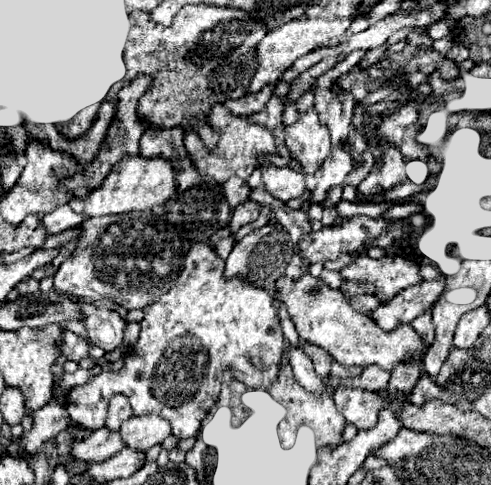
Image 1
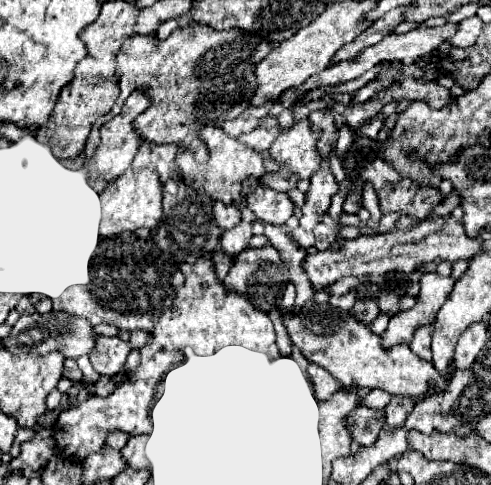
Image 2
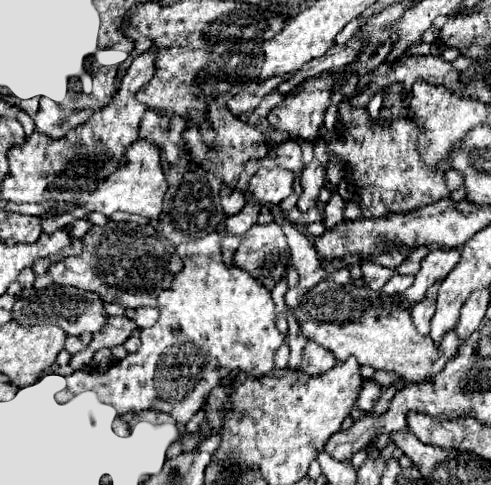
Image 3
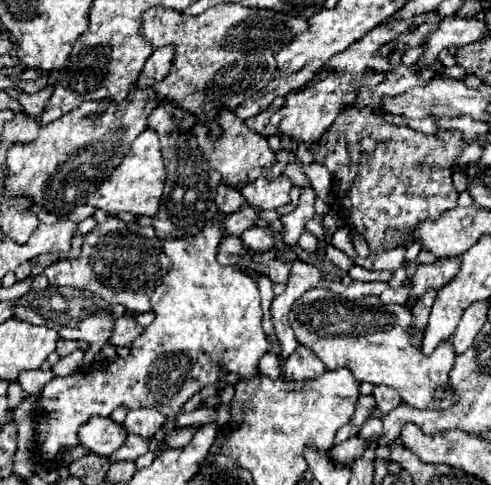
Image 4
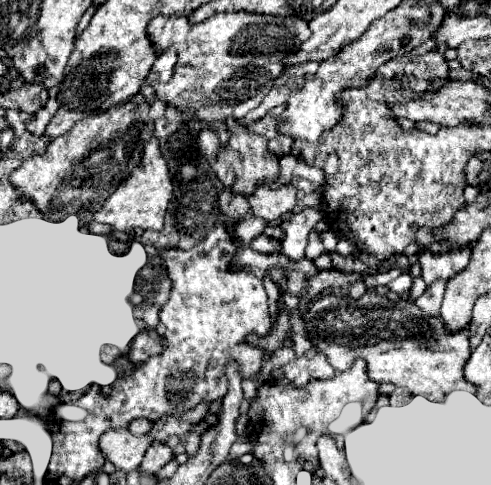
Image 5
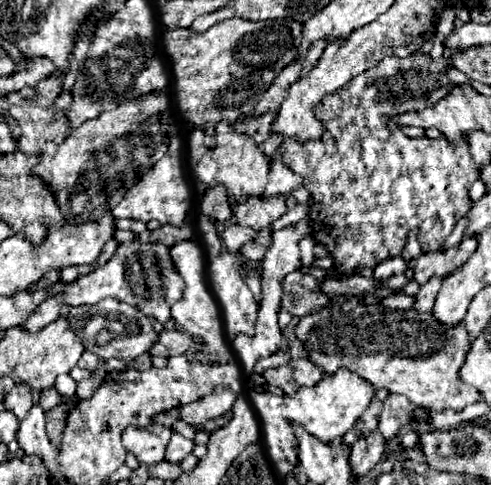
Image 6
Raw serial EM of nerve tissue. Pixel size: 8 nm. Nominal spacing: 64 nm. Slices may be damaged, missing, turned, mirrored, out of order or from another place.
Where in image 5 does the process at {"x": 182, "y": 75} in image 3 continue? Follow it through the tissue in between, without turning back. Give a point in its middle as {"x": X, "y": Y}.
{"x": 226, "y": 67}

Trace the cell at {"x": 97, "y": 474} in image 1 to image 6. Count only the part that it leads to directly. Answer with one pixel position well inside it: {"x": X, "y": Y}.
{"x": 180, "y": 448}

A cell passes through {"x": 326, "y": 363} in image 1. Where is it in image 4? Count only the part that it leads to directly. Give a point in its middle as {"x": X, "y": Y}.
{"x": 303, "y": 364}

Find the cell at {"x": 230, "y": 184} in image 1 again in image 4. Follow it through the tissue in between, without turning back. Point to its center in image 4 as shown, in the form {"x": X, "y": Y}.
{"x": 229, "y": 200}

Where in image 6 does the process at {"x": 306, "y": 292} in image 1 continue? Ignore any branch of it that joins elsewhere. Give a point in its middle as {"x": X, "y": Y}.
{"x": 404, "y": 352}

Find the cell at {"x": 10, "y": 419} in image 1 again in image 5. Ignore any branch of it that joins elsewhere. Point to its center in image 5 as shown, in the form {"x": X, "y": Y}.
{"x": 4, "y": 406}

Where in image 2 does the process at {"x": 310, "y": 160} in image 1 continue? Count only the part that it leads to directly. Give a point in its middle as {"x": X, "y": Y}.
{"x": 298, "y": 145}

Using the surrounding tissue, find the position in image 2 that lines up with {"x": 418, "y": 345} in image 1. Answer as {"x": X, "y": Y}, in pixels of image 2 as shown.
{"x": 417, "y": 371}

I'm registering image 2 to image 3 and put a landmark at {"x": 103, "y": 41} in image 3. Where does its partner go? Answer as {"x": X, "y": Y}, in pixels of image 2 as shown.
{"x": 107, "y": 63}

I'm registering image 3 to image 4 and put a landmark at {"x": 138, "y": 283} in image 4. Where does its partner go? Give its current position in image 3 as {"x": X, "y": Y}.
{"x": 144, "y": 280}

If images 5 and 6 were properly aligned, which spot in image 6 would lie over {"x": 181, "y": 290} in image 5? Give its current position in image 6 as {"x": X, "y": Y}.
{"x": 197, "y": 290}

